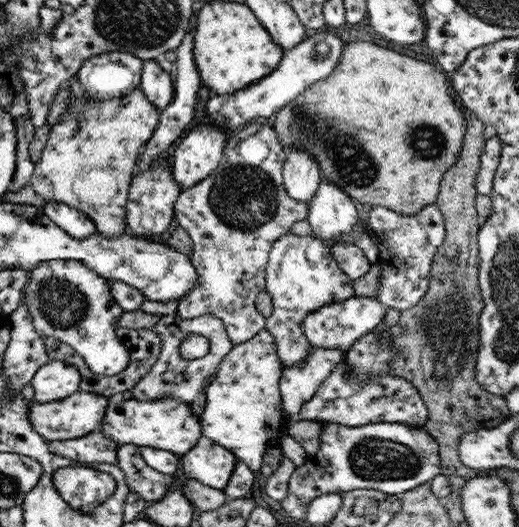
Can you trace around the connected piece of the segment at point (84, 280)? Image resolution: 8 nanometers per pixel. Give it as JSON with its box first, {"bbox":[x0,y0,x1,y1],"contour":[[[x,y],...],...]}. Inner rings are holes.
{"bbox":[22,259,130,376],"contour":[[[56,259],[38,263],[36,268],[28,272],[22,302],[27,304],[36,332],[40,336],[53,336],[69,344],[82,355],[88,368],[96,374],[114,376],[130,366],[129,349],[118,337],[118,324],[119,319],[123,316],[123,308],[115,303],[115,297],[112,296],[112,286],[108,285],[108,280],[84,265],[83,261]]]}

